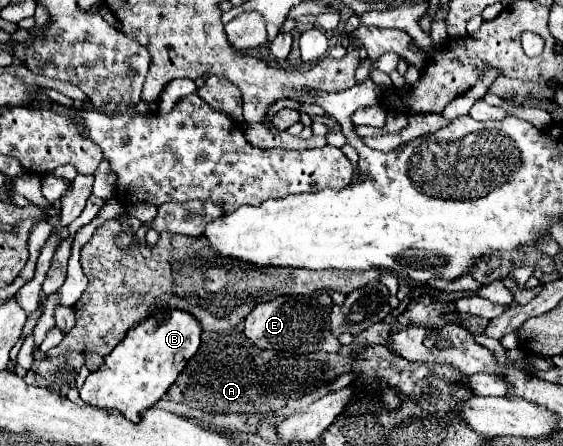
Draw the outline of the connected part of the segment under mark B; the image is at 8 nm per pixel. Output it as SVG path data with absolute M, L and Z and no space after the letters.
M161 308L149 316L149 320L135 324L125 340L105 356L103 366L91 372L81 386L83 402L97 408L117 408L127 420L137 422L145 408L151 408L175 382L185 368L187 360L197 352L201 344L201 326L195 316L177 308Z

